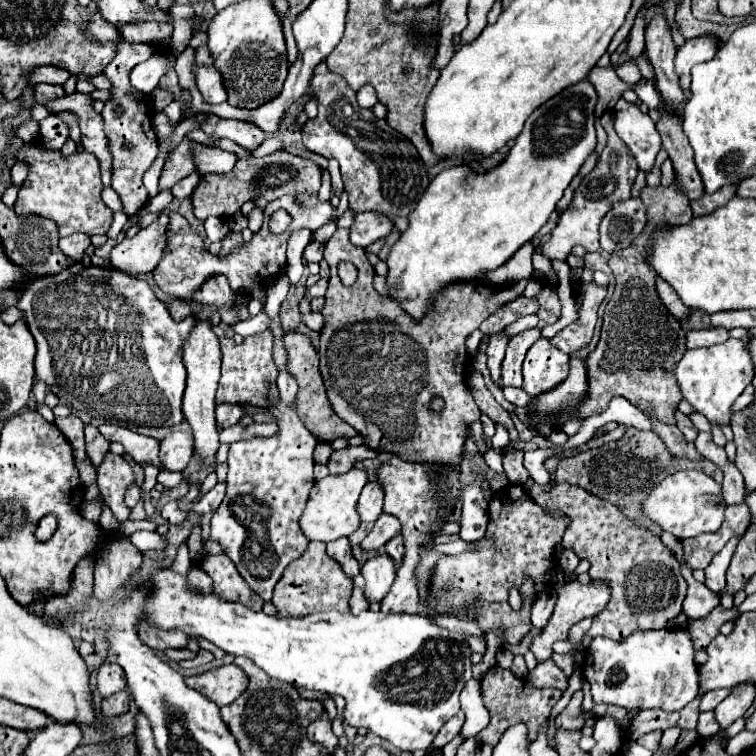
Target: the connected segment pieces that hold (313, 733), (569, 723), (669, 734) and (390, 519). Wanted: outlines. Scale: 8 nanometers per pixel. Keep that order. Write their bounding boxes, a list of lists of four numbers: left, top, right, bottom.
[[308,714,338,754],[555,691,599,730],[660,728,682,750],[362,514,400,550]]

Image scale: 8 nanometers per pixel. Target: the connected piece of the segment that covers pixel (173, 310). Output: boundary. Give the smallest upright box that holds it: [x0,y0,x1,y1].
[168,302,192,320]

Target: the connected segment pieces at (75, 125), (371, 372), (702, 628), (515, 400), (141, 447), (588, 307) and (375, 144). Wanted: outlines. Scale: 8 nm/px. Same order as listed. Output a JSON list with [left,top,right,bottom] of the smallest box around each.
[[57,111,80,147],[320,228,528,464],[688,606,738,650],[504,386,530,406],[98,424,160,470],[552,282,606,354],[302,62,430,232]]

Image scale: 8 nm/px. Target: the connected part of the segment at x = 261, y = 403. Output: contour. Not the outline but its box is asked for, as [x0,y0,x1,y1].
[216,330,280,408]

